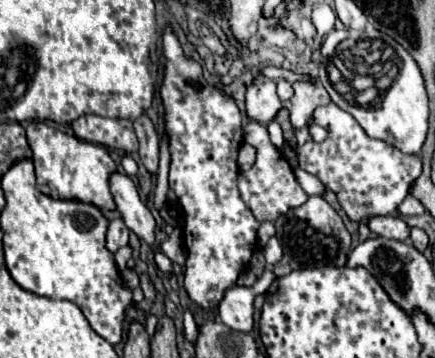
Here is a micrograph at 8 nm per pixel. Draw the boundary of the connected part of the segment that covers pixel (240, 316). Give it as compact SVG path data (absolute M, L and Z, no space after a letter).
M265 270L261 277L257 279L253 286L231 286L225 290L221 302L217 304L217 316L223 324L227 324L229 328L237 330L237 332L251 332L253 328L253 300L255 296L264 294L269 289L269 286L276 279L272 270Z

